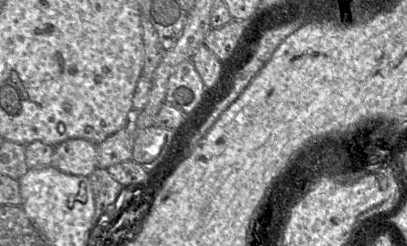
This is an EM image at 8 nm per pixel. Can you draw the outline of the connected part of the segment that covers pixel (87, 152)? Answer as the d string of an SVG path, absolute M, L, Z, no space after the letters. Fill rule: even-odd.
M84 138L67 139L55 146L52 165L64 173L88 177L98 167L97 145Z

